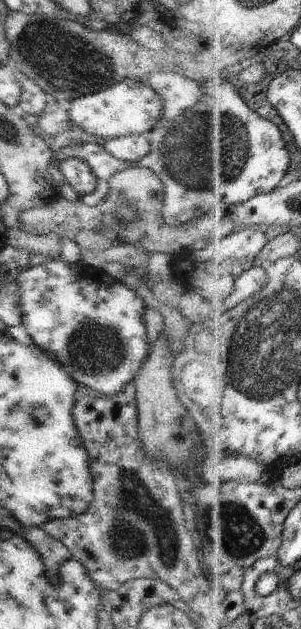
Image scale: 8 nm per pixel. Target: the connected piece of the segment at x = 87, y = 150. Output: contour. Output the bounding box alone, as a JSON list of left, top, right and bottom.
[53,143,127,206]

